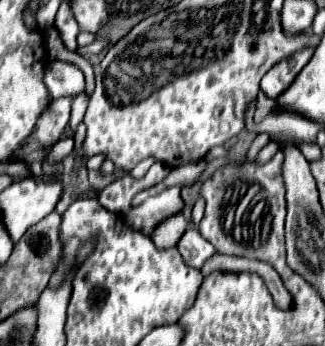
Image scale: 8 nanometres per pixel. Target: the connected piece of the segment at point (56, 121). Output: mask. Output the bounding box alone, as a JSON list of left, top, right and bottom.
[33,99,71,147]

